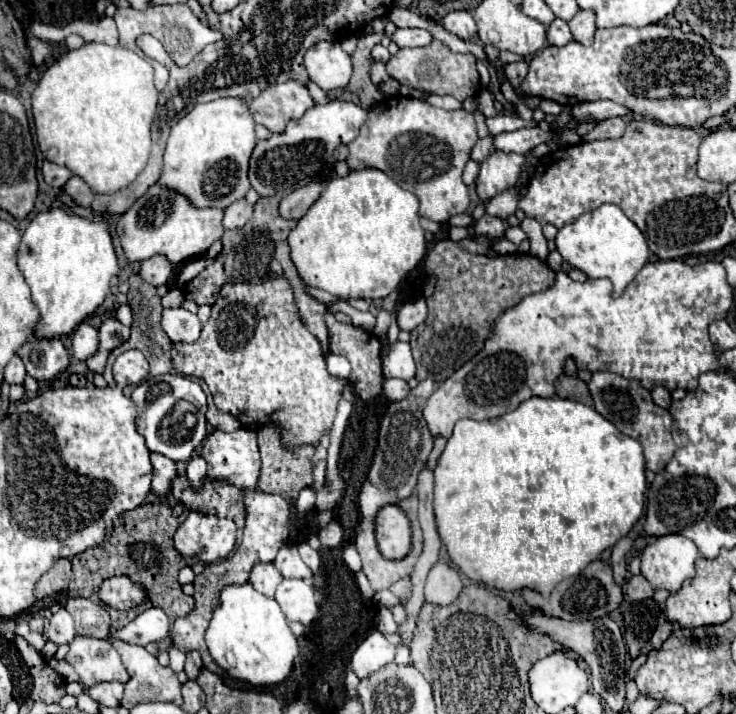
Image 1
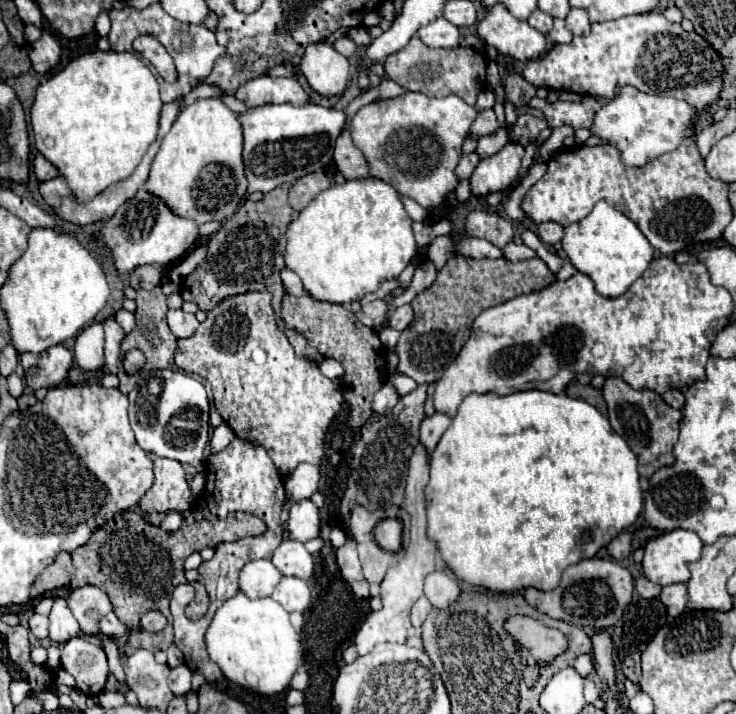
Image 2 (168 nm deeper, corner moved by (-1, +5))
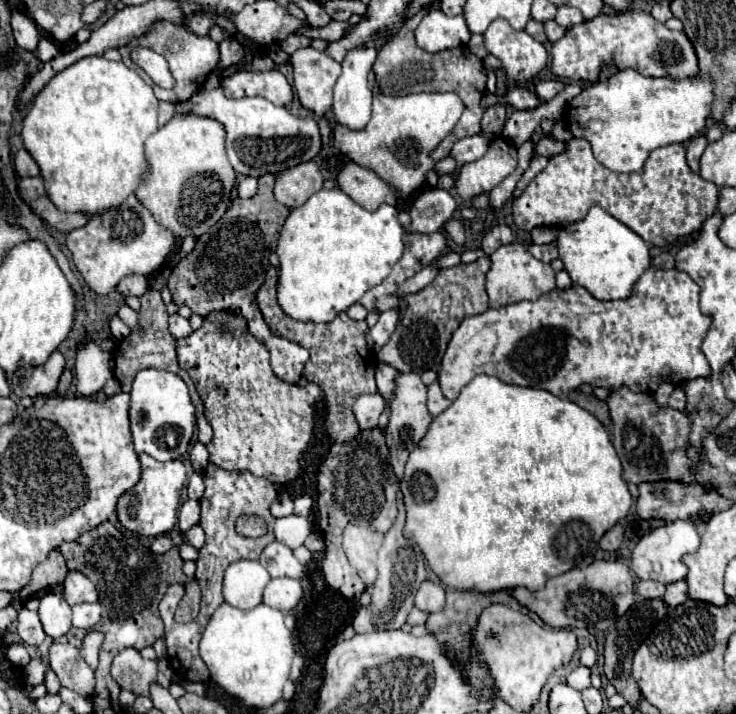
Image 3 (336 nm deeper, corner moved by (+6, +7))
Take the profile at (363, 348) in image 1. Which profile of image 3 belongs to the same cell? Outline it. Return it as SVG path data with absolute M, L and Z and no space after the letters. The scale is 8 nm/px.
M270 265L266 271L266 277L264 277L264 283L262 283L260 291L256 293L256 305L262 311L264 321L276 335L280 335L292 343L298 343L310 351L310 359L304 367L304 377L308 381L316 383L324 393L326 433L336 443L352 441L360 433L360 427L352 413L352 405L354 405L356 397L360 397L364 393L376 393L376 381L374 381L376 359L364 343L368 325L366 325L366 321L350 319L346 313L340 313L332 323L320 323L320 325L318 323L296 323L294 319L288 319L288 315L284 315L284 311L280 311L280 307L276 303L276 275L278 275L276 267Z

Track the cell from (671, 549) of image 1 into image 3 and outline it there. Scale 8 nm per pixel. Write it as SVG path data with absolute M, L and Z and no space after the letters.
M676 519L672 523L666 523L666 525L658 527L658 529L650 531L648 535L644 535L638 541L638 545L632 551L632 571L640 579L652 579L652 581L660 581L664 585L680 581L688 573L688 567L682 563L682 555L696 551L698 545L700 545L698 529L690 521Z

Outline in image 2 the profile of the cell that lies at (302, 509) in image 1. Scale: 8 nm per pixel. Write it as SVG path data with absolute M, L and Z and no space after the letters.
M301 499L289 509L289 533L295 541L309 541L319 537L319 511L311 499Z

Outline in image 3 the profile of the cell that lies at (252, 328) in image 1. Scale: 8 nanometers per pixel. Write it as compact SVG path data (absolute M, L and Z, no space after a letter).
M216 311L204 319L204 325L192 335L178 341L178 365L196 385L204 403L204 415L214 437L206 445L210 461L226 471L250 471L256 477L266 477L270 483L284 485L300 471L300 459L306 451L314 427L314 403L324 397L316 385L290 385L272 375L268 349L258 343L246 329L240 315Z

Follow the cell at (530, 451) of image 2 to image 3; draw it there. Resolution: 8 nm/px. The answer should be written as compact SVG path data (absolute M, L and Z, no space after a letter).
M478 375L468 383L460 397L440 415L432 419L428 425L426 435L422 441L410 451L404 477L400 481L400 491L404 495L404 507L406 507L406 527L404 535L412 537L416 545L422 549L430 569L436 573L436 577L454 589L460 591L502 591L502 589L514 589L514 587L526 587L530 591L538 591L544 587L544 583L560 573L566 573L568 569L576 567L586 555L592 553L592 547L598 545L600 537L614 527L622 517L626 517L632 497L626 487L626 481L622 479L622 467L620 459L610 443L608 433L604 431L602 423L578 407L576 403L568 399L560 399L544 389L532 389L532 387L520 387L520 385L508 385L502 383L498 377L490 375Z

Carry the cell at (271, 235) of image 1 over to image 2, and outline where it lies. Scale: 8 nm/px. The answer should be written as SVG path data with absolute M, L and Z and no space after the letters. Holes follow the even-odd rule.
M281 185L273 195L271 193L265 195L265 199L259 203L253 203L249 199L241 203L239 209L223 223L223 227L207 239L207 247L209 247L207 259L201 267L197 267L191 275L183 279L181 295L185 301L193 301L199 305L199 309L209 311L227 295L267 289L273 293L273 309L279 321L279 329L283 329L283 333L289 337L291 345L295 347L295 353L303 357L311 357L313 361L321 363L323 355L309 345L303 333L295 329L287 329L283 323L283 313L281 313L281 301L287 293L281 281L281 271L285 269L285 263L283 263L285 243L287 243L285 231L295 217L297 217L297 211L291 209L287 203L287 185ZM279 203L281 203L281 211L279 211Z

